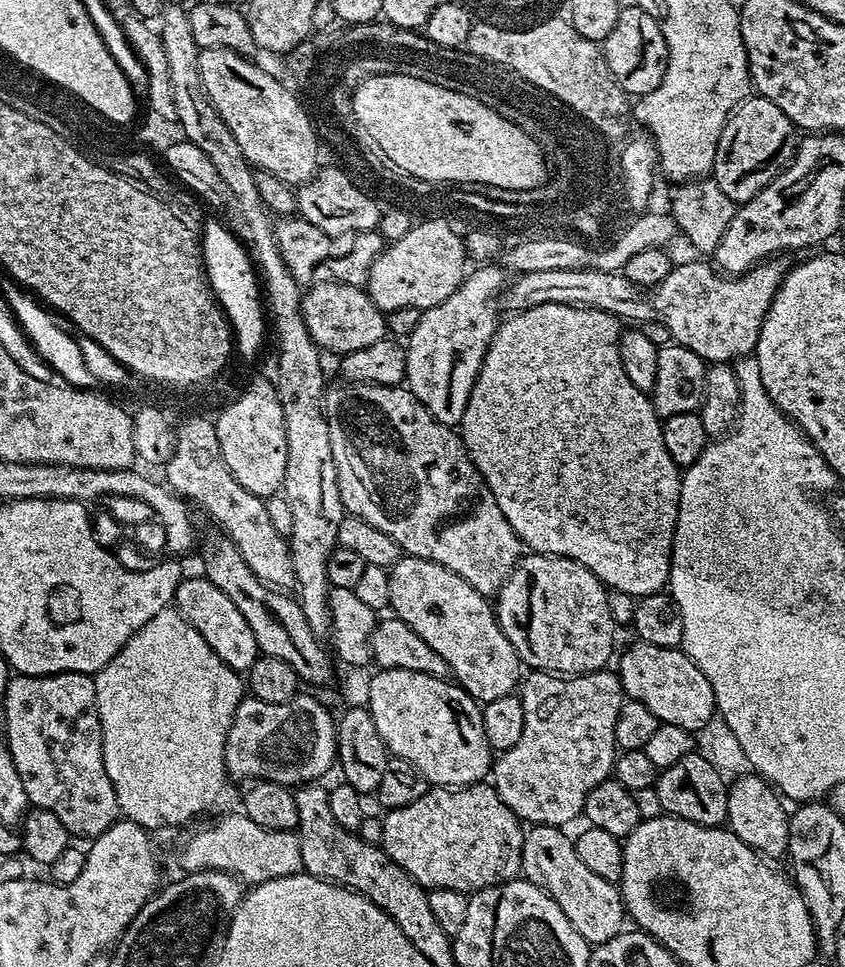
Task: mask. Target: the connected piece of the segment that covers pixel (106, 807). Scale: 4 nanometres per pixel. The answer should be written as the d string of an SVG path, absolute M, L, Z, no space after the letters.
M56 672L52 676L21 676L13 675L9 679L6 690L2 694L4 700L4 735L10 754L13 755L14 764L17 766L18 775L29 796L30 805L42 810L50 810L50 814L58 817L58 822L66 826L66 830L73 836L88 836L95 838L101 836L111 824L116 823L121 815L118 806L118 798L114 794L114 786L110 782L110 774L106 774L106 762L104 761L104 739L102 738L102 722L98 714L98 702L96 701L96 682L87 672Z

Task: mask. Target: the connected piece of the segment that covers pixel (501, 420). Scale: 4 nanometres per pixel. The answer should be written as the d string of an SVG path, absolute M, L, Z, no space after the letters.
M574 304L534 306L525 312L509 315L507 319L508 321L505 324L503 321L497 327L494 338L486 350L484 361L480 367L480 377L476 379L474 386L470 390L470 402L466 402L466 414L462 414L458 425L460 441L464 444L464 449L467 450L468 456L474 462L474 466L482 474L486 486L490 486L490 494L494 494L494 502L498 502L498 510L502 510L502 514L506 514L506 522L510 522L510 526L516 531L516 535L520 537L521 545L528 547L529 544L529 549L532 552L543 552L546 556L565 556L571 560L576 560L582 566L589 568L600 579L601 584L608 588L626 590L626 594L637 598L661 591L667 585L668 572L672 568L672 543L676 533L676 519L678 518L678 506L680 505L680 477L682 472L681 469L676 467L674 458L670 458L670 454L666 454L666 442L662 442L662 421L654 410L649 393L637 390L630 382L630 378L626 378L626 370L622 370L622 358L618 358L618 342L622 331L621 321L617 317L611 316L608 312L603 312L597 308L584 308Z

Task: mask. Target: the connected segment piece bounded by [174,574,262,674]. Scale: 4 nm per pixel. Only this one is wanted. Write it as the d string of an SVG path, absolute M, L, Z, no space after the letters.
M200 574L189 580L188 577L181 579L174 604L190 622L190 626L194 626L194 630L198 630L198 634L206 638L206 646L210 646L210 650L214 650L214 654L218 654L218 658L222 658L226 666L241 674L246 674L250 666L254 666L254 662L262 654L254 638L254 630L250 630L246 618L242 618L242 610L238 610L238 606L234 606L234 602L230 602L230 598L226 598L226 594L218 590L218 586L214 586L214 582Z

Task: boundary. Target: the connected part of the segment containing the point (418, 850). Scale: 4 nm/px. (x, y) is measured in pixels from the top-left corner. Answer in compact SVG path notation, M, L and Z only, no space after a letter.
M491 783L432 786L425 796L418 798L418 802L385 811L382 819L381 845L384 853L426 890L445 888L471 894L483 888L493 888L496 884L504 884L521 875L520 859L525 829L510 806L498 798Z

